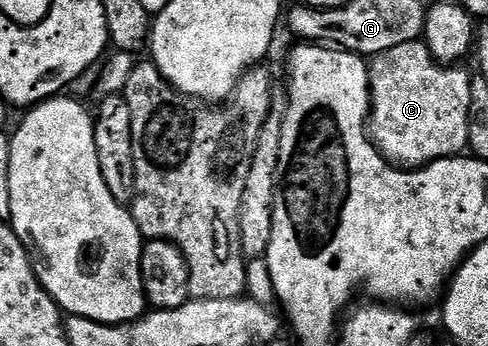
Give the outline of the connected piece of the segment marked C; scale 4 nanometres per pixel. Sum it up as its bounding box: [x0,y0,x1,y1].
[369,40,472,167]

